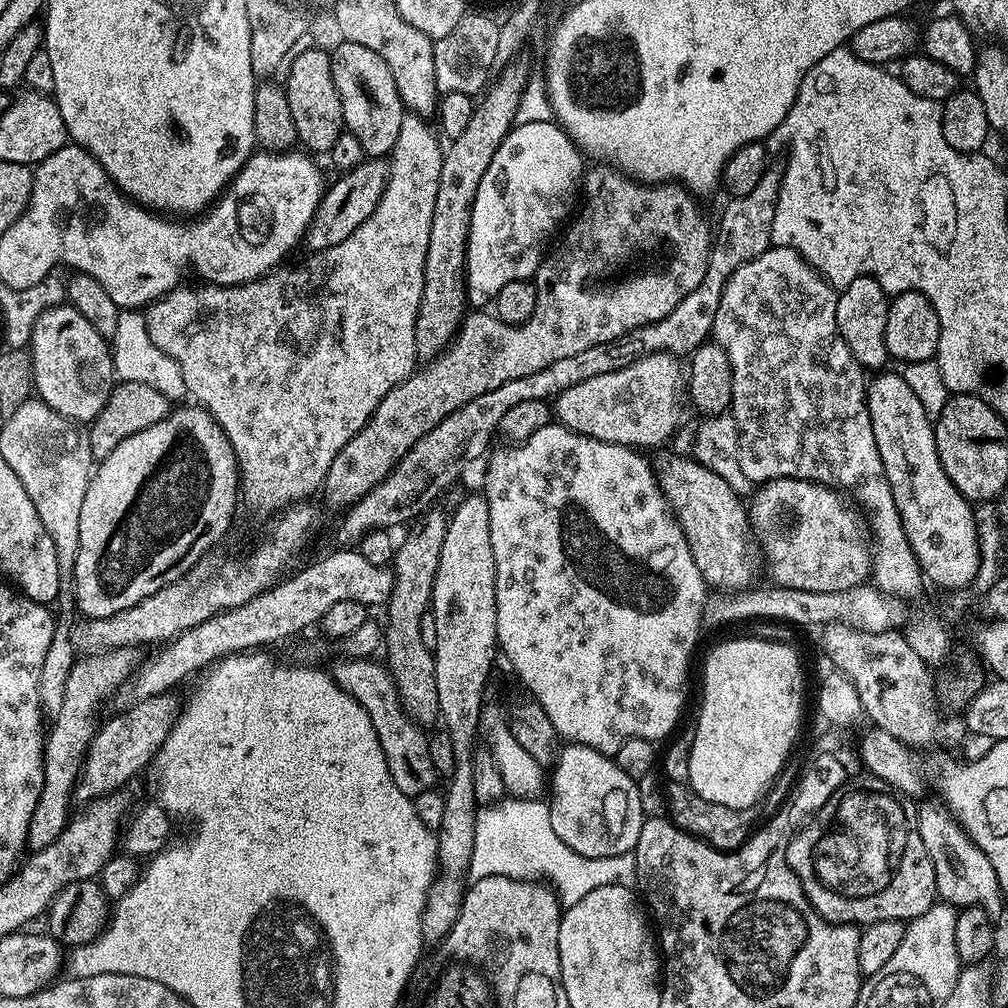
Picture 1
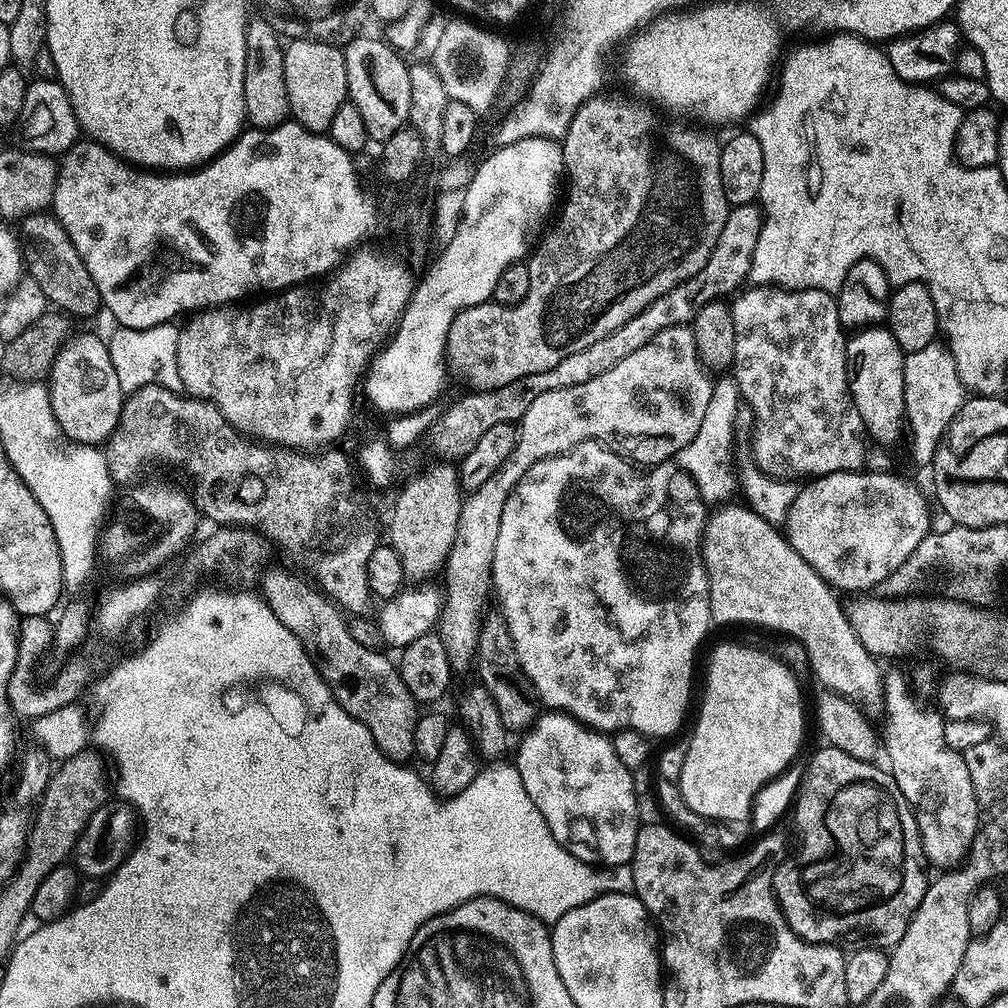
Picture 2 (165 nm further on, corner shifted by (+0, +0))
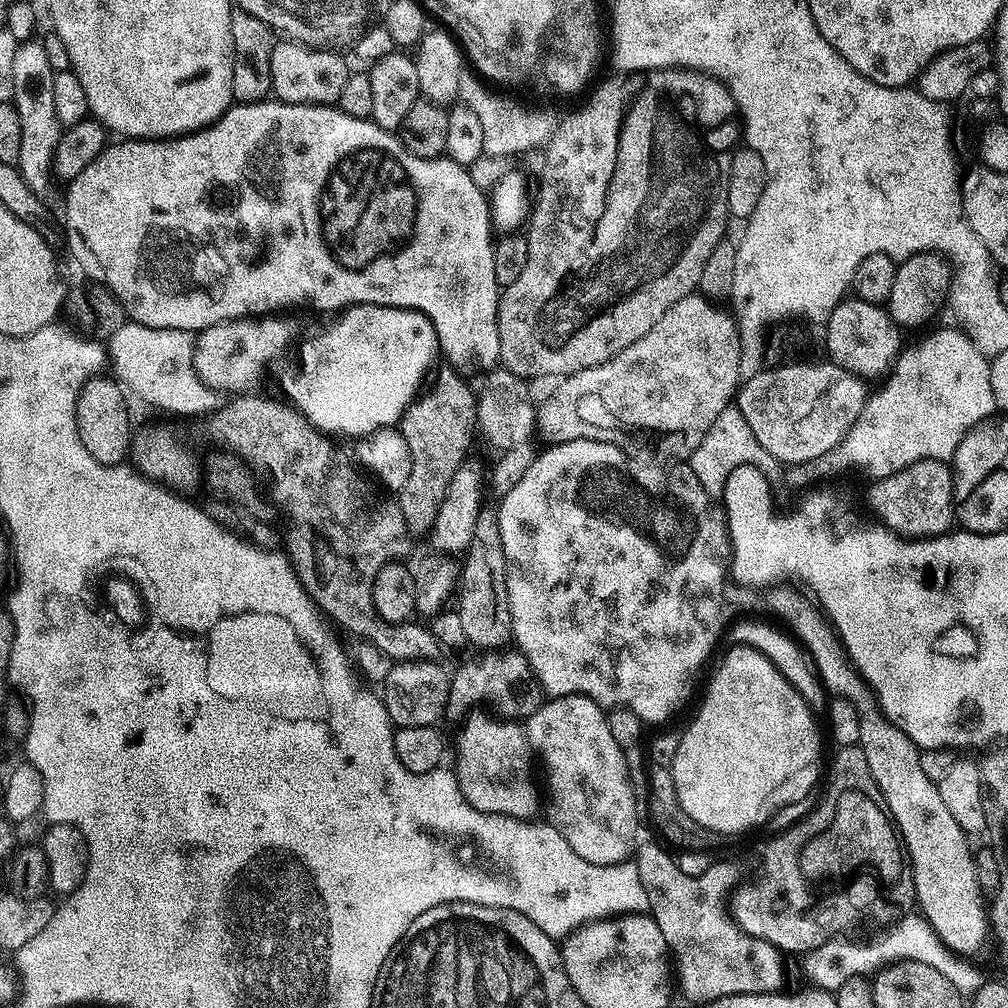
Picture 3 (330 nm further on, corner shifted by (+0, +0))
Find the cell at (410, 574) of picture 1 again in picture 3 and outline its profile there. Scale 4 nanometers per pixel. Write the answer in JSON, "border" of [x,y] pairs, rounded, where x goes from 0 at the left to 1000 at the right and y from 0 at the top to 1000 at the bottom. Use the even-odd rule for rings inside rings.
{"border":[[[438,365],[437,374],[430,379],[429,386],[410,397],[395,418],[395,426],[406,440],[407,457],[410,459],[407,474],[395,487],[395,499],[399,514],[403,514],[403,522],[409,530],[428,529],[438,494],[442,494],[446,474],[450,474],[452,467],[465,455],[464,443],[468,440],[468,432],[472,433],[474,429],[473,390],[452,366]]]}

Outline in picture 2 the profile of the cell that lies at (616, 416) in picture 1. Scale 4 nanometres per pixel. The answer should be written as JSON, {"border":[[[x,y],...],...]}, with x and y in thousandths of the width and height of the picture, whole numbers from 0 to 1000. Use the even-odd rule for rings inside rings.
{"border":[[[674,321],[657,327],[637,347],[617,355],[609,367],[601,367],[601,371],[577,379],[577,383],[534,391],[526,399],[522,411],[514,418],[512,441],[506,454],[456,501],[454,530],[440,563],[441,594],[435,620],[435,630],[445,654],[467,654],[471,650],[478,613],[476,603],[488,583],[488,558],[494,522],[498,522],[498,502],[502,502],[502,494],[506,494],[522,466],[543,452],[557,452],[575,440],[588,438],[606,442],[631,462],[666,457],[696,423],[708,380],[701,371],[686,324]]]}

